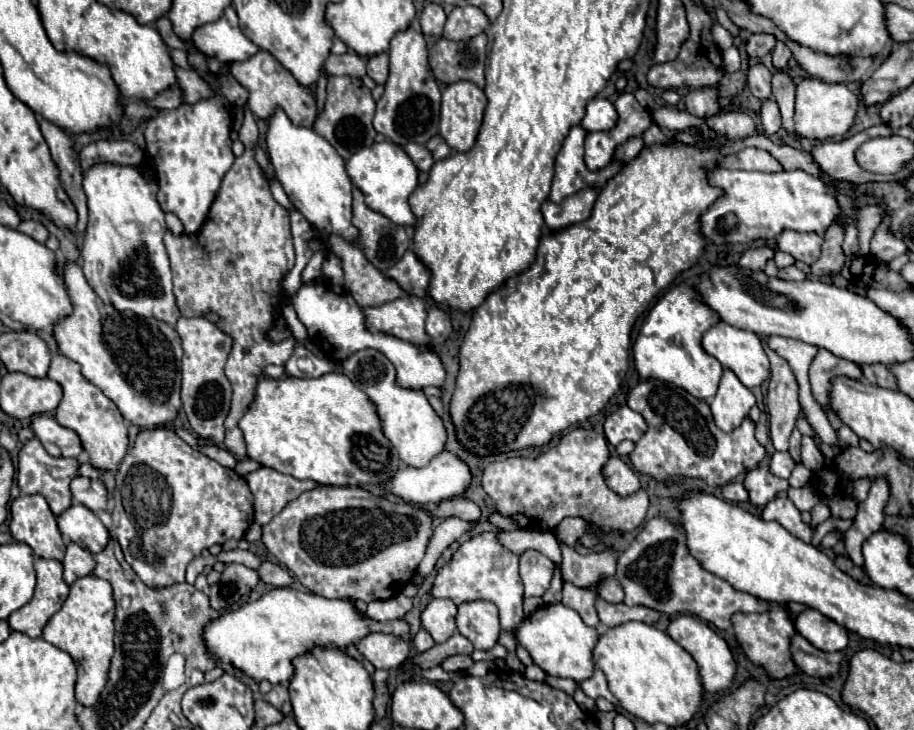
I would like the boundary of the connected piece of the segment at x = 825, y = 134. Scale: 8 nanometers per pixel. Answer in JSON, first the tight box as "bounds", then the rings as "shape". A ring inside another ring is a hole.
{"bounds":[794,79,860,139],"shape":[[[804,79],[796,85],[796,107],[794,107],[794,131],[806,139],[832,139],[842,137],[852,127],[860,99],[846,85],[828,85],[818,79]]]}

